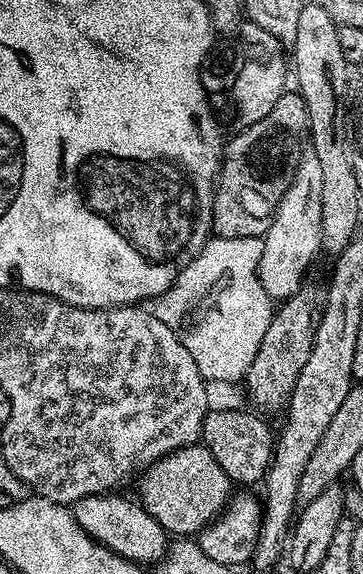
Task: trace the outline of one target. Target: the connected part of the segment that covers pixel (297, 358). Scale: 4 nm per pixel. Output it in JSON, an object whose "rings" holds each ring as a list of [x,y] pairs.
{"rings":[[[305,285],[274,310],[271,325],[267,325],[267,333],[263,333],[263,345],[259,345],[259,353],[255,353],[255,361],[251,361],[249,372],[243,380],[243,387],[249,390],[249,399],[254,403],[254,408],[284,408],[288,404],[295,381],[303,365],[307,365],[307,357],[311,357],[313,352],[313,334],[317,331],[322,306],[322,288]]]}

